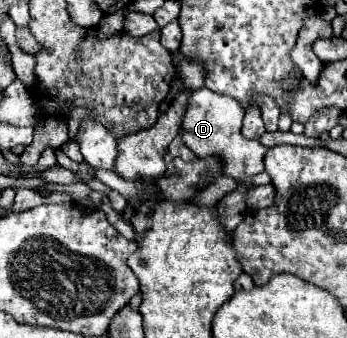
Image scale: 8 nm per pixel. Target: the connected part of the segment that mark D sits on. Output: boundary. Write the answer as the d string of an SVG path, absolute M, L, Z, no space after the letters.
M200 88L190 94L190 100L186 104L186 112L180 124L182 144L188 146L198 158L218 156L224 164L224 174L234 180L256 176L264 172L264 154L268 148L262 146L258 140L246 140L242 136L244 113L240 104L230 96L222 96L208 88Z

